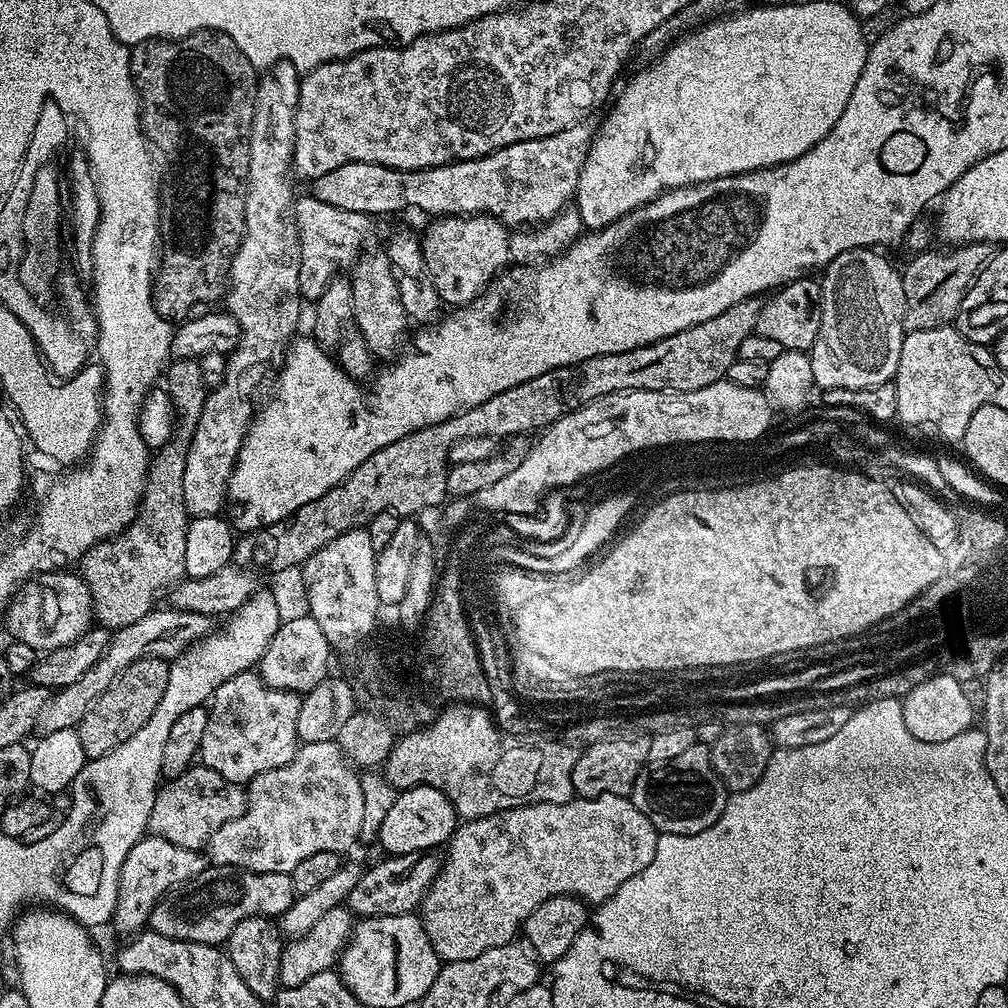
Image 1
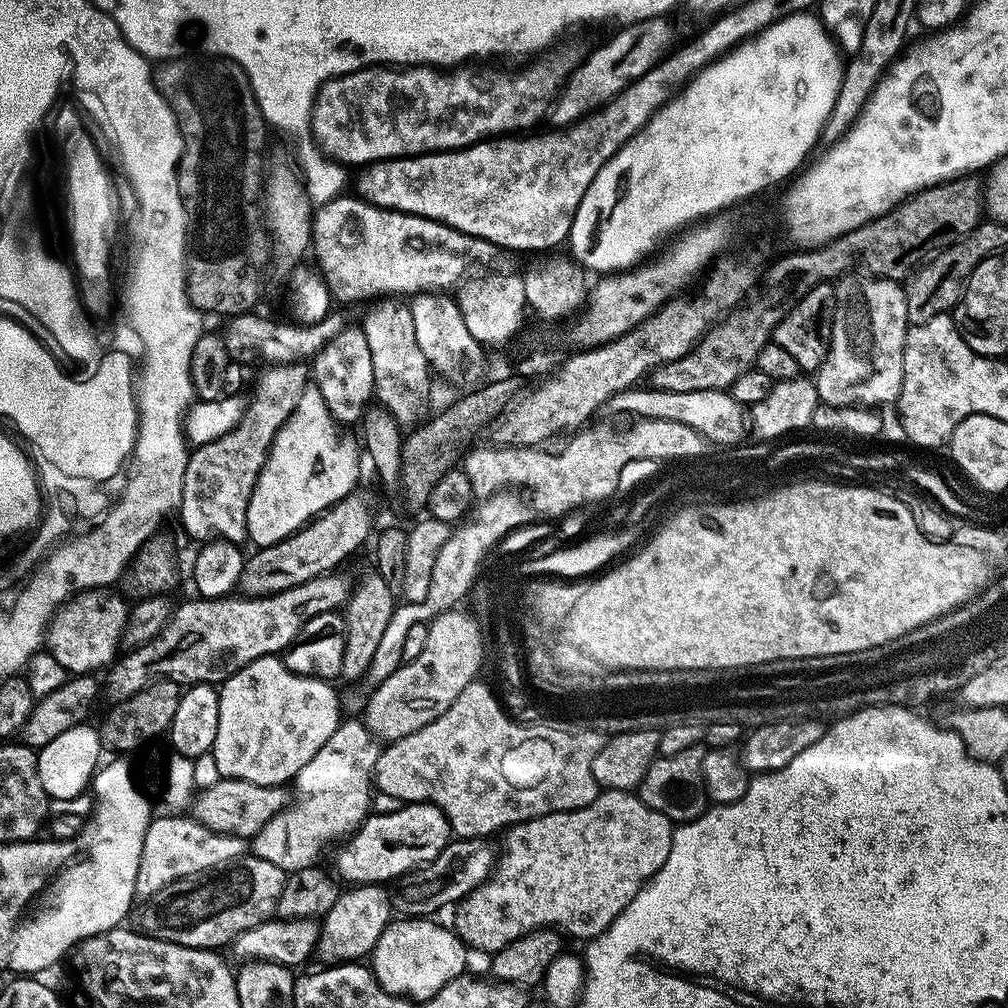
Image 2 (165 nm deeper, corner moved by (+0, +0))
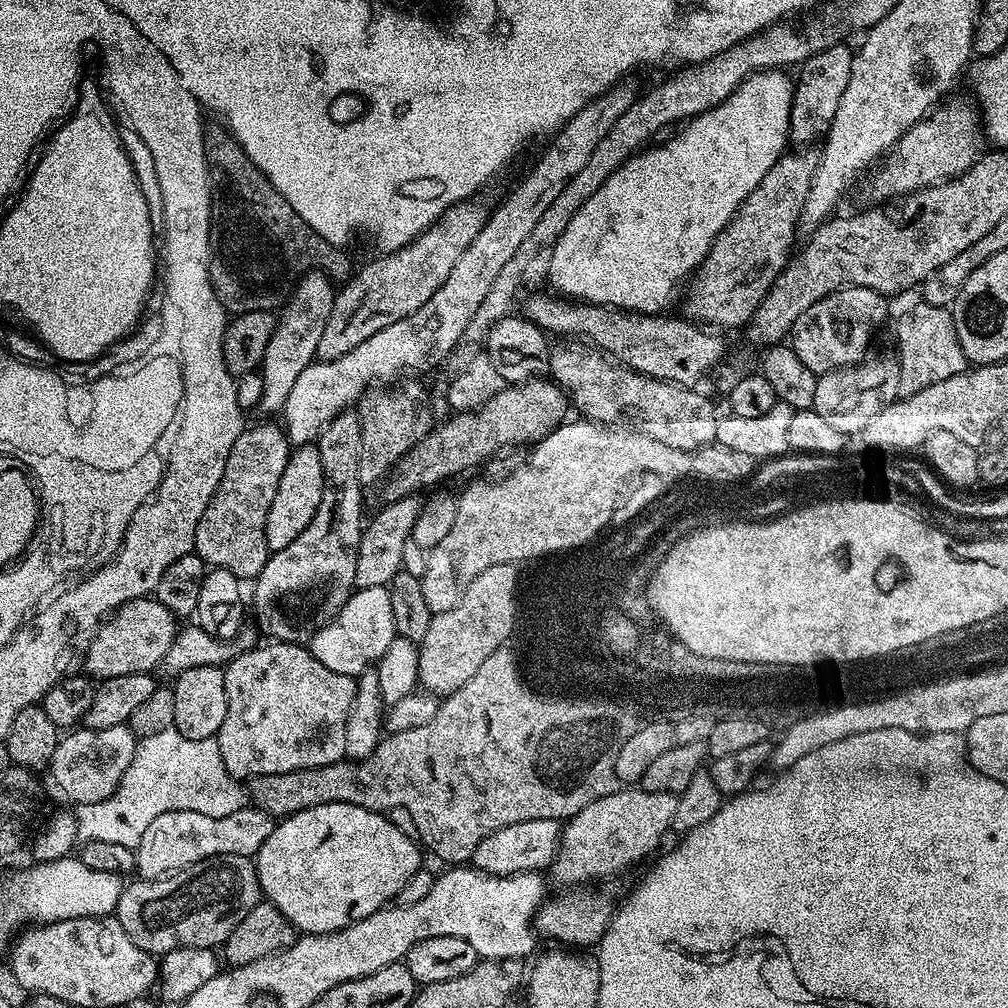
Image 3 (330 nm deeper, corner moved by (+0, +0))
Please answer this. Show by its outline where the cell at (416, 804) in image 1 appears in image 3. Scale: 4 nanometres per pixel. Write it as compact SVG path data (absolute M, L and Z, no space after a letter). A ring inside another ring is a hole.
M323 804L283 817L254 857L260 890L267 903L274 905L292 923L297 933L309 936L329 936L332 932L341 932L391 905L399 897L402 886L406 886L411 876L421 871L422 864L417 841L388 819L392 818L353 804Z

